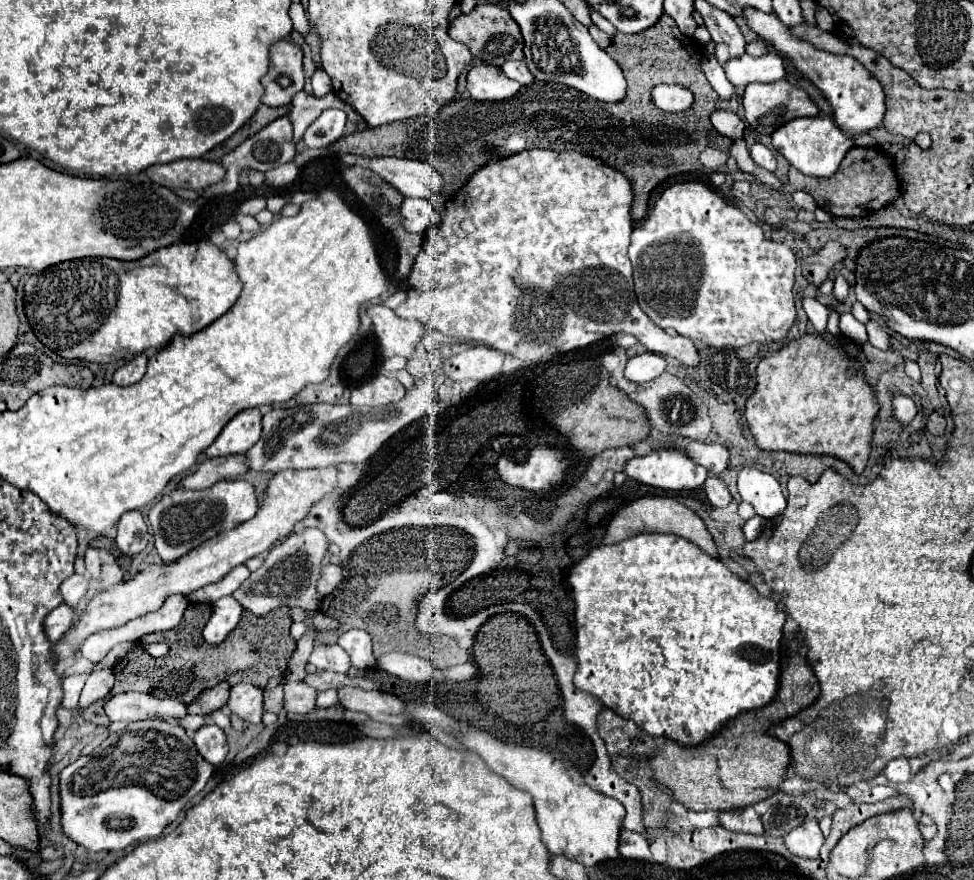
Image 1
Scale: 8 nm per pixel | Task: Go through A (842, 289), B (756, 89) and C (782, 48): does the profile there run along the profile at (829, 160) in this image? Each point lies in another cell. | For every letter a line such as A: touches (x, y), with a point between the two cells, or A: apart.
A: apart
B: touches (793, 119)
C: touches (840, 129)

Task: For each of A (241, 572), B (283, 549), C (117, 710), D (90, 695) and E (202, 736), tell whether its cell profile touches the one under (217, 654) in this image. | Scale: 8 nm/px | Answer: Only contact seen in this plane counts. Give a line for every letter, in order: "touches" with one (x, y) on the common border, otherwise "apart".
A: touches (200, 601)
B: touches (268, 611)
C: touches (153, 695)
D: touches (114, 678)
E: apart

